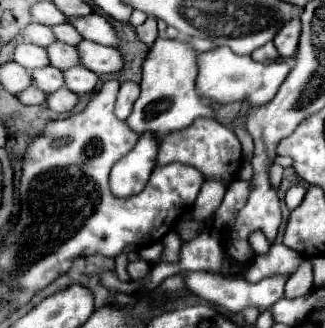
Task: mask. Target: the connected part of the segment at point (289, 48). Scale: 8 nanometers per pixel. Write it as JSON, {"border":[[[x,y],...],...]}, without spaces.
{"border":[[[294,17],[288,23],[284,23],[284,27],[280,27],[278,35],[274,37],[274,45],[280,53],[280,57],[292,57],[296,53],[296,45],[298,45],[298,37],[300,37],[300,19]]]}

